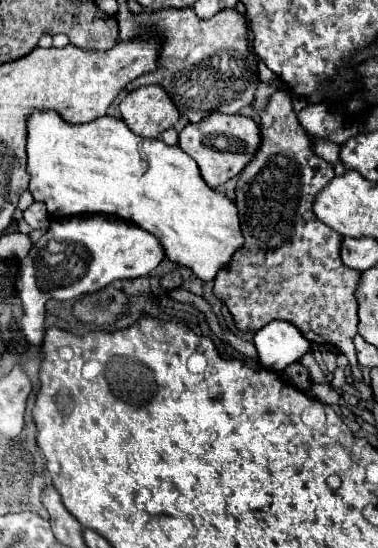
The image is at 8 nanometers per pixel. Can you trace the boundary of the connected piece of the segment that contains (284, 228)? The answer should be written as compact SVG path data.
M277 91L269 97L267 105L261 111L255 111L253 119L261 127L261 145L247 167L241 171L237 189L235 189L235 205L239 209L241 229L245 235L245 247L233 255L229 271L221 271L217 275L213 293L229 313L239 331L257 333L269 321L281 319L297 325L301 333L317 345L335 345L349 359L352 375L362 382L353 337L357 335L357 299L353 297L359 281L359 271L343 265L339 257L341 235L329 229L323 221L313 217L313 195L321 191L327 181L333 179L333 165L317 157L311 149L311 141L307 139L305 129L299 125L297 115L293 113L293 103L289 93Z

